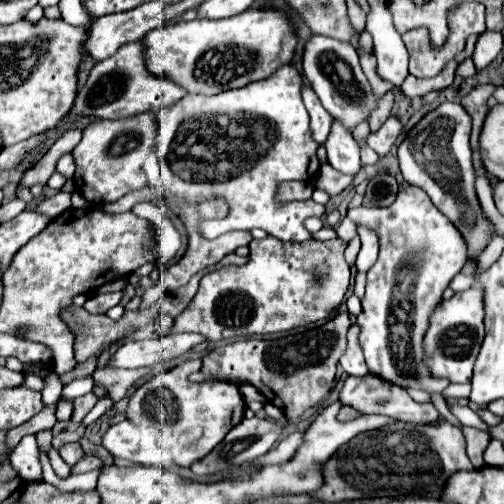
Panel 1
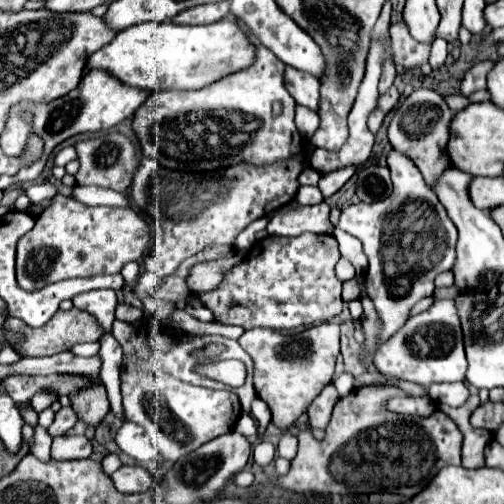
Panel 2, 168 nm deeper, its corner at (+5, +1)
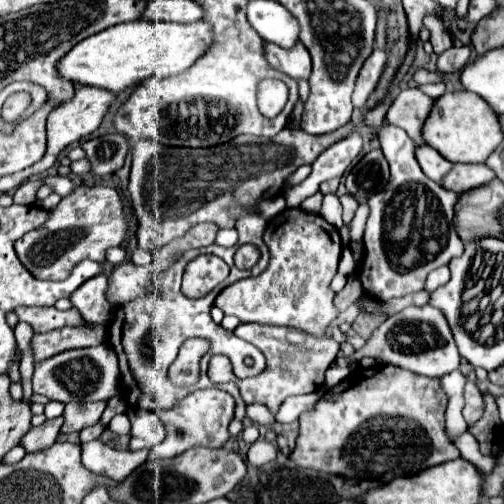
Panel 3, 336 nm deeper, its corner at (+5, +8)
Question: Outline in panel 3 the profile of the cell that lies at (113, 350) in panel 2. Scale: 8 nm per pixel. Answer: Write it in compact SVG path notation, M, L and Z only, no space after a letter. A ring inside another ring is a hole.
M115 414L113 420L109 422L109 428L111 428L115 434L129 434L129 420L127 420L127 414Z

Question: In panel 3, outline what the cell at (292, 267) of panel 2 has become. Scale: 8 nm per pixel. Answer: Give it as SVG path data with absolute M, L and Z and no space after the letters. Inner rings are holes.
M287 208L267 222L263 242L269 248L269 266L265 272L223 288L215 306L225 314L237 316L241 322L289 326L315 336L325 334L327 324L339 314L333 304L335 292L329 286L343 250L339 230L319 214L309 214L301 208L289 212Z

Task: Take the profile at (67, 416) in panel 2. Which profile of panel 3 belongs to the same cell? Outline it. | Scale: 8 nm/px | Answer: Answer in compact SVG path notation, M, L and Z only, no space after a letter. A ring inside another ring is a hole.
M63 416L53 418L53 420L45 420L41 426L33 426L25 434L25 438L21 440L21 444L25 446L27 452L49 448L49 444L53 444L57 440L61 426L63 426Z

